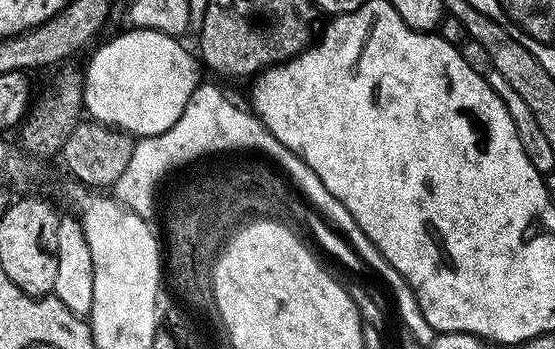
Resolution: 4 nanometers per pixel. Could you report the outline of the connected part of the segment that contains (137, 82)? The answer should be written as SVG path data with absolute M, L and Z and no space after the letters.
M130 29L102 46L85 70L87 116L106 127L141 139L158 137L181 120L190 99L202 85L199 60L175 36Z

